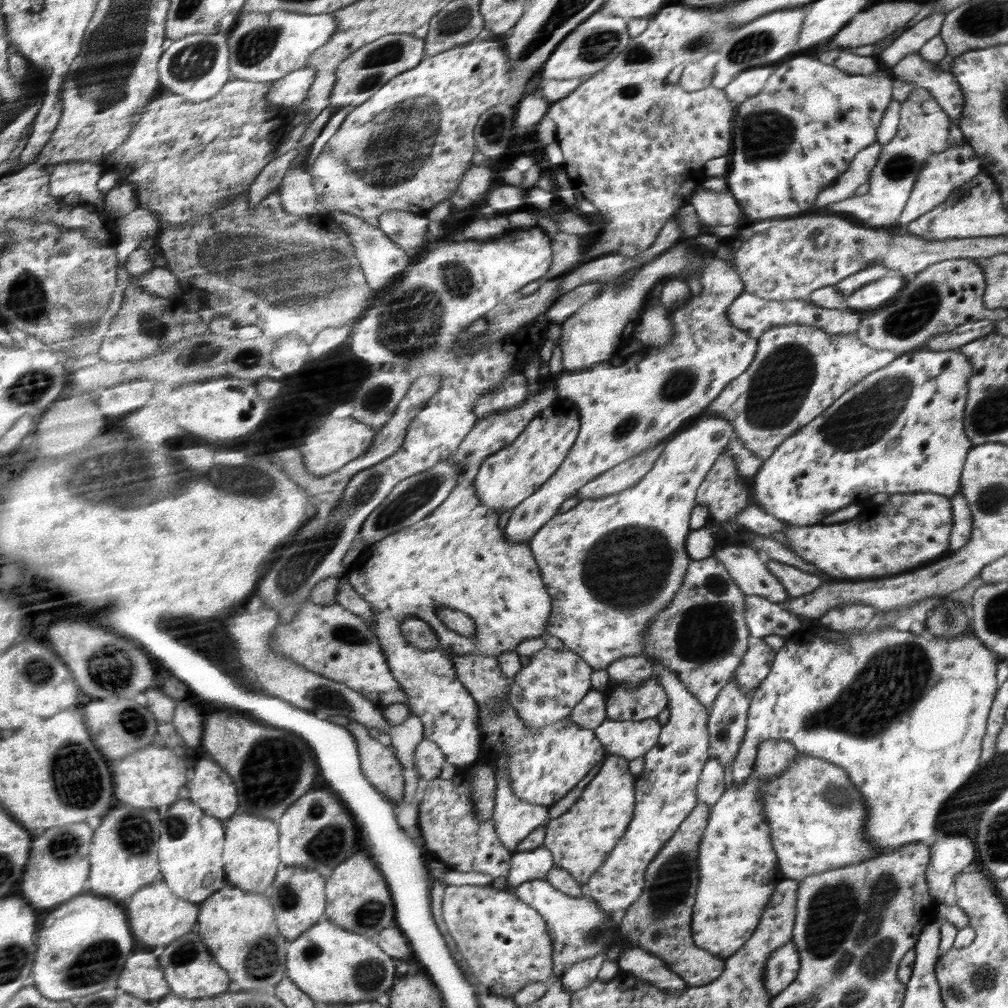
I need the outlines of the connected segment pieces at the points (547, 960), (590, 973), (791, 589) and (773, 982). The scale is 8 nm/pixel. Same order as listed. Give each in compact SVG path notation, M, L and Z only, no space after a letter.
M489 885L447 886L442 901L442 916L471 972L484 984L485 993L510 998L534 981L548 984L553 979L554 948L550 936L547 936L546 922L536 908L520 900L511 889L498 890Z
M600 951L600 954L594 955L590 959L584 959L572 966L562 976L565 990L576 992L595 982L599 977L600 968L602 968L606 956L607 951Z
M769 558L765 559L765 566L784 585L789 598L795 599L810 594L824 584L824 581L814 574Z
M790 939L780 950L776 950L770 959L767 959L767 970L764 973L764 986L770 996L770 1000L782 993L799 972L800 958L794 939Z

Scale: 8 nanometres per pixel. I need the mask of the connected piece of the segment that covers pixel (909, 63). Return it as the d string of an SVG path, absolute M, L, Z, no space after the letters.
M913 53L898 62L892 72L896 79L926 89L947 111L950 122L960 124L966 104L962 88L953 73L938 68L938 61L928 61Z

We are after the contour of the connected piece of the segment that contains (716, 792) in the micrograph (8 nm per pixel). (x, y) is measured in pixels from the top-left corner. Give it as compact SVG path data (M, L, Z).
M713 756L712 760L708 760L703 768L702 775L699 777L698 804L708 804L711 807L719 802L720 796L726 790L726 784L724 783L726 774L724 772L725 768L718 759Z

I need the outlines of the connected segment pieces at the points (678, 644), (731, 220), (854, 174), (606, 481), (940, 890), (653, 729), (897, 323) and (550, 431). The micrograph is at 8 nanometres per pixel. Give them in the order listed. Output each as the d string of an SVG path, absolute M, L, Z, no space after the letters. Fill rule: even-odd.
M713 556L692 562L684 573L682 585L668 607L652 619L651 628L647 628L647 650L654 660L662 662L666 668L672 668L679 674L679 680L699 701L712 708L715 699L724 687L734 678L743 656L751 645L751 632L746 624L746 595L734 583L721 562Z
M700 186L696 190L696 196L692 196L688 203L694 206L696 216L704 222L704 227L745 223L743 213L730 192L716 193Z
M878 142L864 148L848 167L848 170L824 190L816 199L815 208L824 208L830 204L839 203L855 195L856 189L871 178L871 172L882 155L883 144Z
M664 440L664 443L657 443L654 447L640 452L639 455L632 456L631 459L626 459L618 466L604 472L604 474L596 476L590 483L580 487L576 496L573 497L579 498L580 501L600 499L604 496L622 493L627 491L627 488L634 487L655 466L656 459L663 454L667 442L668 440Z
M966 836L946 838L932 846L932 868L928 868L927 880L931 886L932 896L943 900L948 889L953 886L956 874L976 859L975 843Z
M657 718L636 722L606 719L594 730L610 754L628 757L644 756L658 742L662 726Z
M976 259L944 260L932 264L909 278L890 304L862 315L856 334L869 347L892 351L897 356L929 348L927 342L932 336L954 331L960 324L984 319L992 321L1002 315L984 305L986 287L984 268L980 268Z
M556 399L550 407L527 424L526 430L518 436L514 443L495 452L478 465L479 470L474 478L474 489L476 489L480 503L492 508L498 515L512 514L521 503L535 495L539 488L559 470L567 455L570 454L580 430L582 430L582 415L578 407L573 401Z

